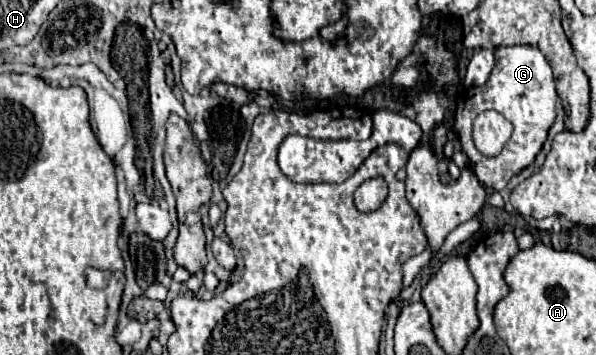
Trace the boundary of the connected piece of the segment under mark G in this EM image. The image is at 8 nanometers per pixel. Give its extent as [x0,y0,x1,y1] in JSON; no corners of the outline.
[454,44,558,192]

